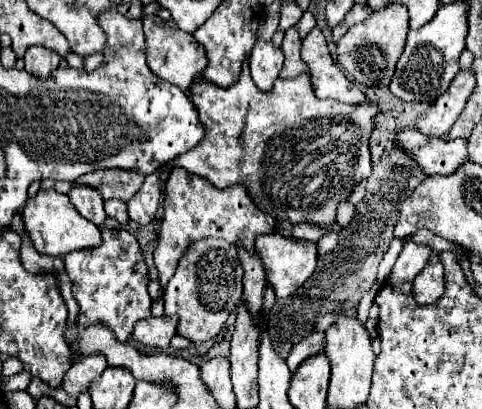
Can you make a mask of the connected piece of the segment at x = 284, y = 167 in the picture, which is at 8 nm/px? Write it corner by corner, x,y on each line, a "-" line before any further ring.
245,62
239,80
229,88
219,88
211,82
195,80
191,86
191,100
207,134
191,152
175,158
173,166
181,164
181,168
211,180
211,184
217,188
235,184
245,186
251,192
255,204
259,204
259,208
263,208
263,212
271,214
275,220
287,220
291,224
315,222
321,228
331,228
335,222
337,206
351,196
357,184
371,176
373,166
369,138
375,126
375,118
381,112
379,104
363,102
353,106
335,100
321,100
315,96
309,72
291,80
277,78
269,92
261,92
253,84
249,66

